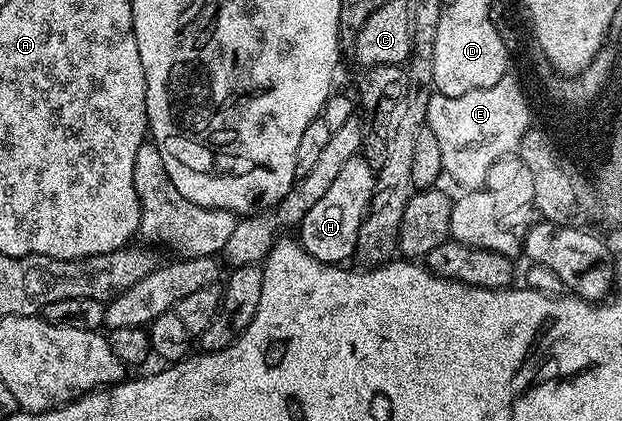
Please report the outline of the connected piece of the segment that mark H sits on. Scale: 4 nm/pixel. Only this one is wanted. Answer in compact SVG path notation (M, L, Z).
M361 156L348 160L348 164L340 168L328 192L324 192L323 198L309 210L308 216L304 216L296 228L296 240L304 252L308 252L308 256L327 264L346 264L349 258L355 257L360 224L374 195L375 173L375 167Z

